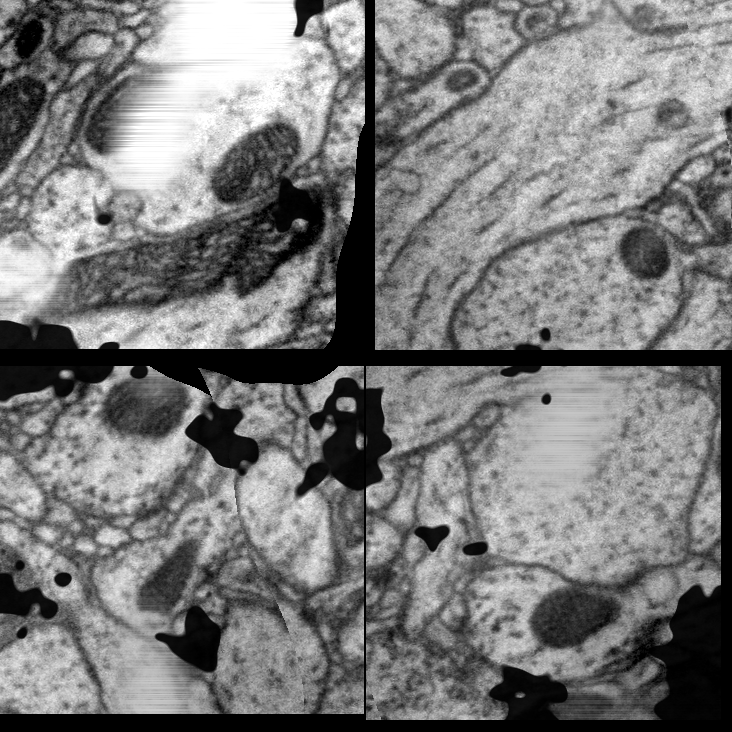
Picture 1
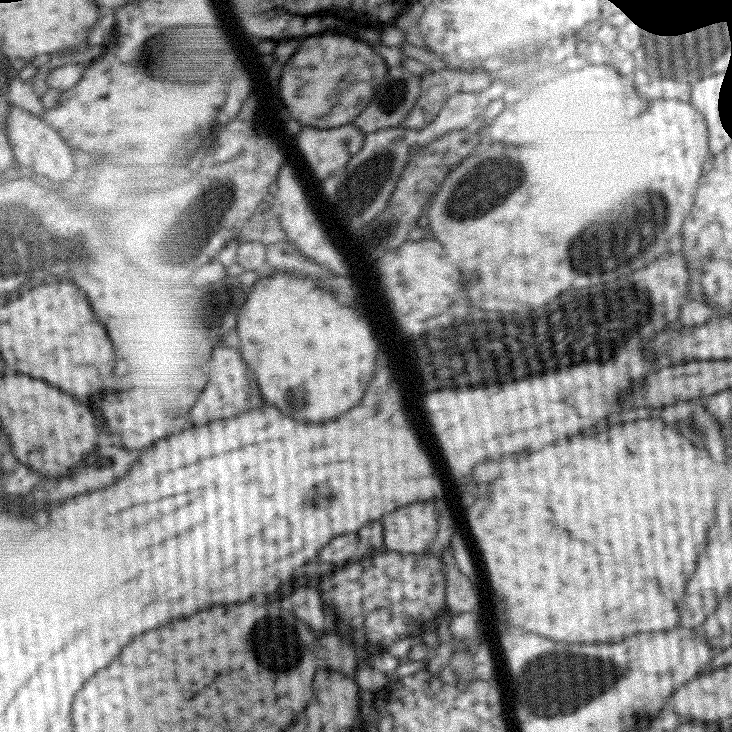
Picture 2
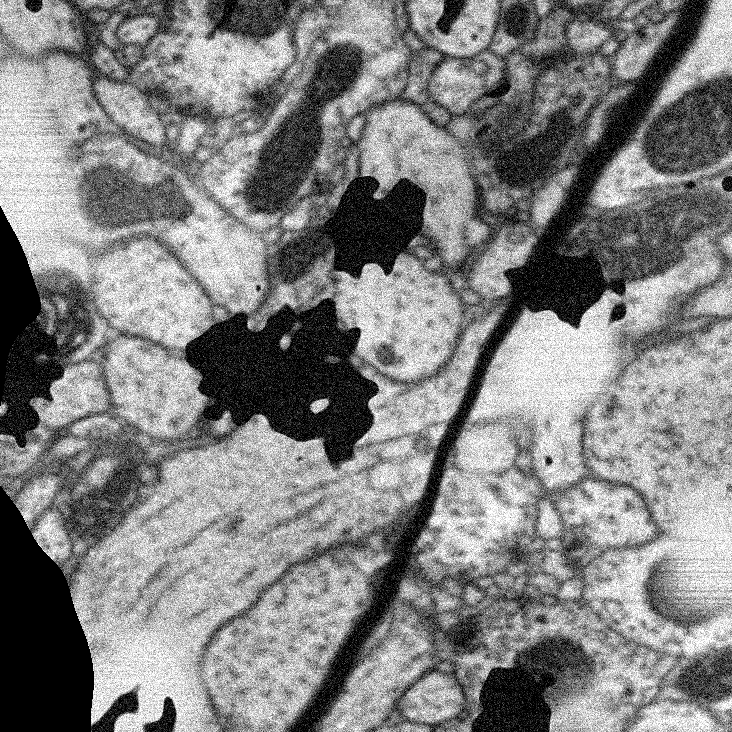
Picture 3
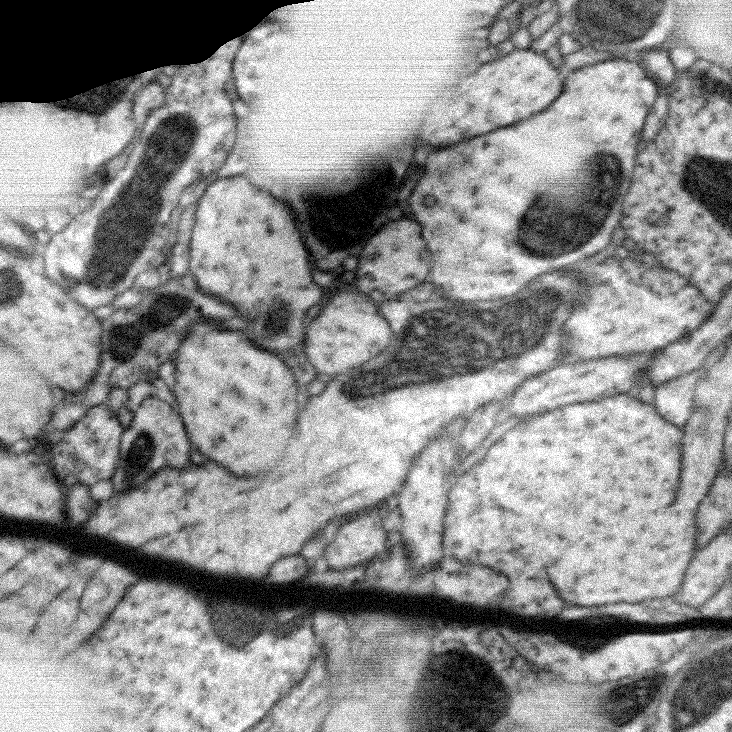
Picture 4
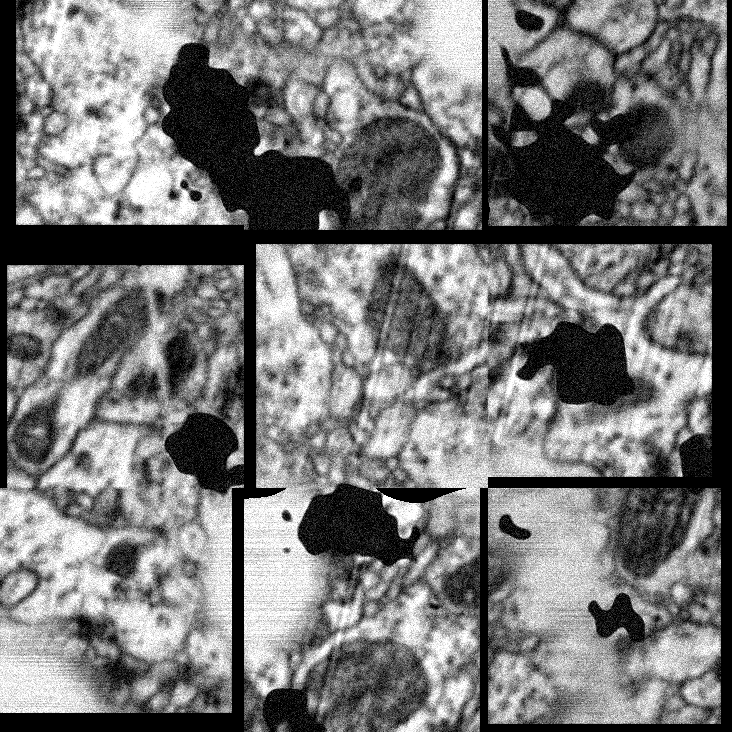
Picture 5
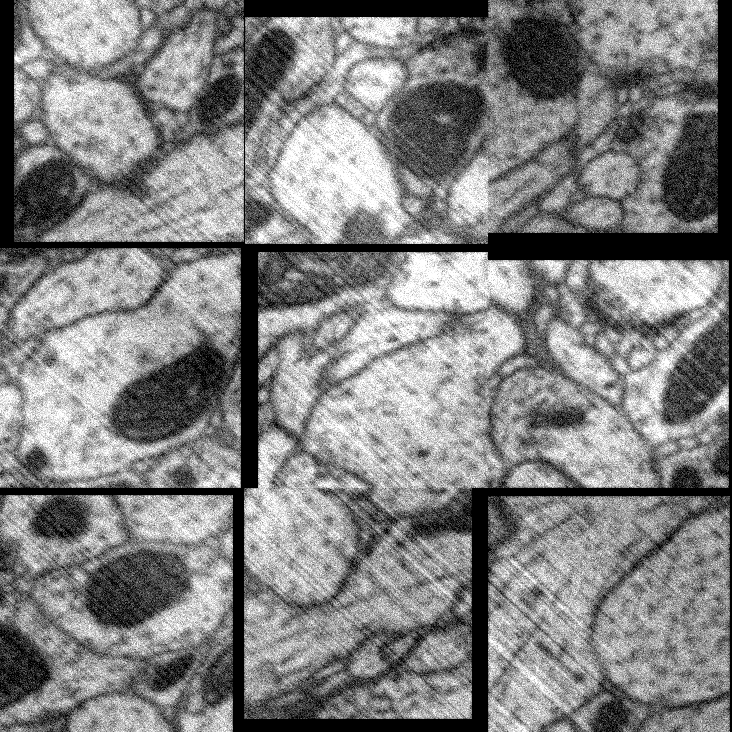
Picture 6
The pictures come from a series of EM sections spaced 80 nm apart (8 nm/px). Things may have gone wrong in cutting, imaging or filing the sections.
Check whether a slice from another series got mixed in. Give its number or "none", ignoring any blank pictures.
5

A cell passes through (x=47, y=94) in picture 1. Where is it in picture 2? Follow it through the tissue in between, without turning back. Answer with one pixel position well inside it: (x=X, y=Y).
(x=346, y=203)

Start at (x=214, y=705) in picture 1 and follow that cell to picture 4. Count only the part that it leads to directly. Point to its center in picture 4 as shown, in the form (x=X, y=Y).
(x=158, y=436)

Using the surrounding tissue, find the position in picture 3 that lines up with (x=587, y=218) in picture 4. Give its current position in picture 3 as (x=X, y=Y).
(x=713, y=138)

